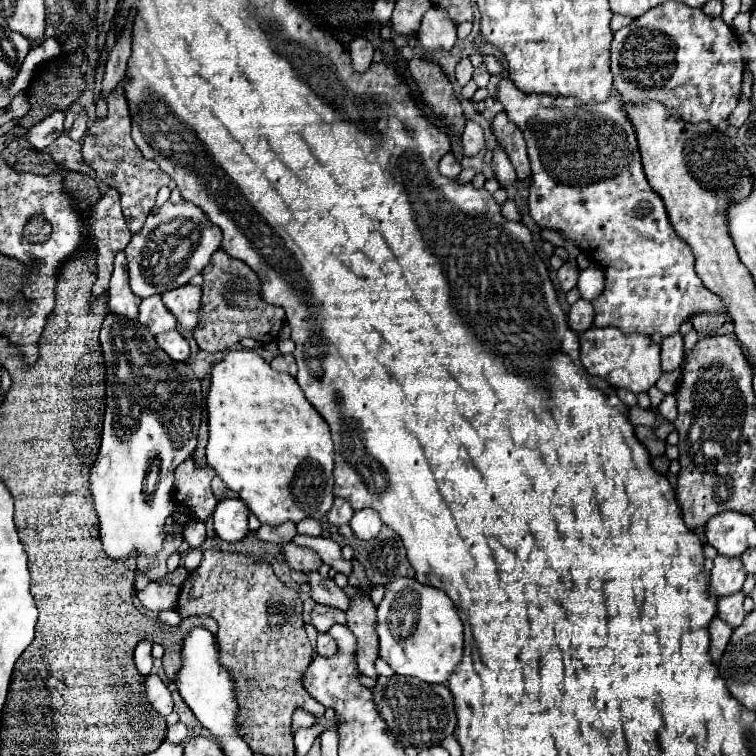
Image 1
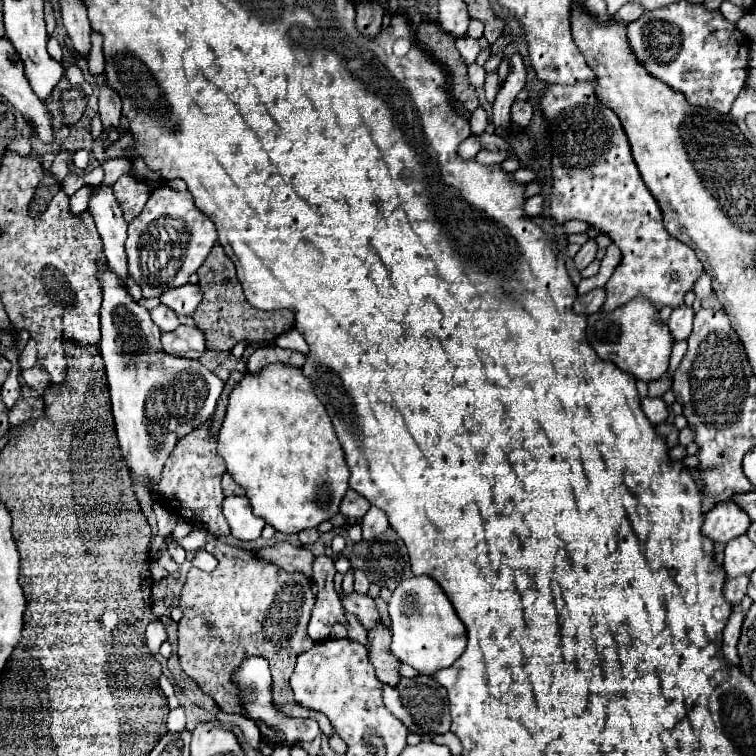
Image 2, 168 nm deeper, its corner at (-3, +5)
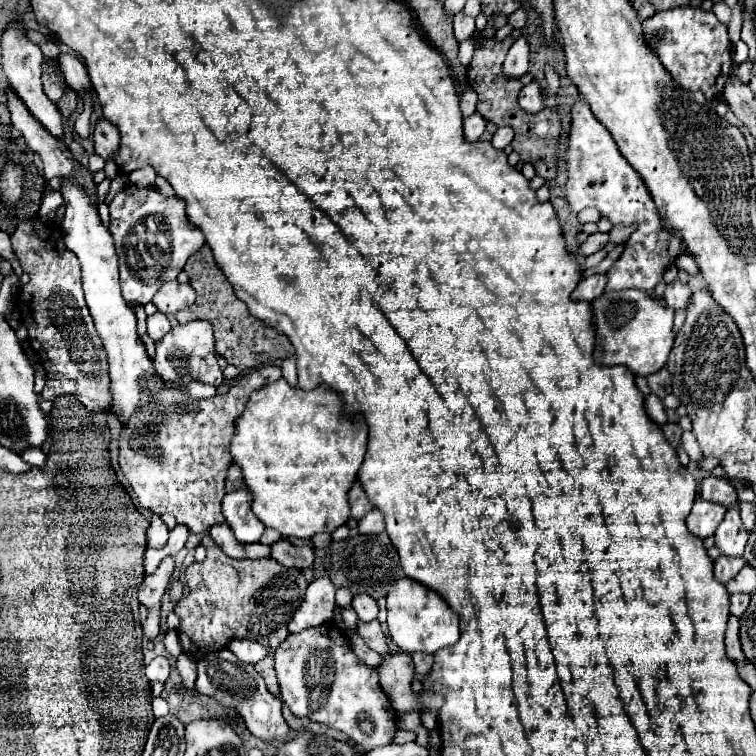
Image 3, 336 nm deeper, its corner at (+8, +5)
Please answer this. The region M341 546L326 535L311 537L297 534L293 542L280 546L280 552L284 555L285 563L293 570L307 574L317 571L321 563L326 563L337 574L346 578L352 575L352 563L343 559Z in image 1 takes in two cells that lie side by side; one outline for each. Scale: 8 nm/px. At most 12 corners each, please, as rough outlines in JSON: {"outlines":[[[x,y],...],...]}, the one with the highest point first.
{"outlines":[[[297,534],[293,543],[315,550],[321,562],[346,578],[352,563],[342,547],[326,535]],[[295,543],[280,546],[285,563],[307,574],[321,567],[310,547]]]}

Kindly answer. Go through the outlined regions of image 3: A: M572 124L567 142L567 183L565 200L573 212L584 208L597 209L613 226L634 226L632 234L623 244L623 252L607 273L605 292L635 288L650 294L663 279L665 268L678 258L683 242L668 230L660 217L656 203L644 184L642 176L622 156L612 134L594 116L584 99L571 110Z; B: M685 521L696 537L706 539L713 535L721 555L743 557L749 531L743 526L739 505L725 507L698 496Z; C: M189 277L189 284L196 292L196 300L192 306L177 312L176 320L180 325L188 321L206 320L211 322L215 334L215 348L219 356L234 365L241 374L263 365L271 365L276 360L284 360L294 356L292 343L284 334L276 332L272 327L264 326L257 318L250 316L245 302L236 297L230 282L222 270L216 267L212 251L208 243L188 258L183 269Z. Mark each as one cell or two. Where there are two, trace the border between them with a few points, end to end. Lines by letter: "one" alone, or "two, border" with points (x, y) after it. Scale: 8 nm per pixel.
A: one
B: two, border (726, 507), (723, 518), (712, 534)
C: one

